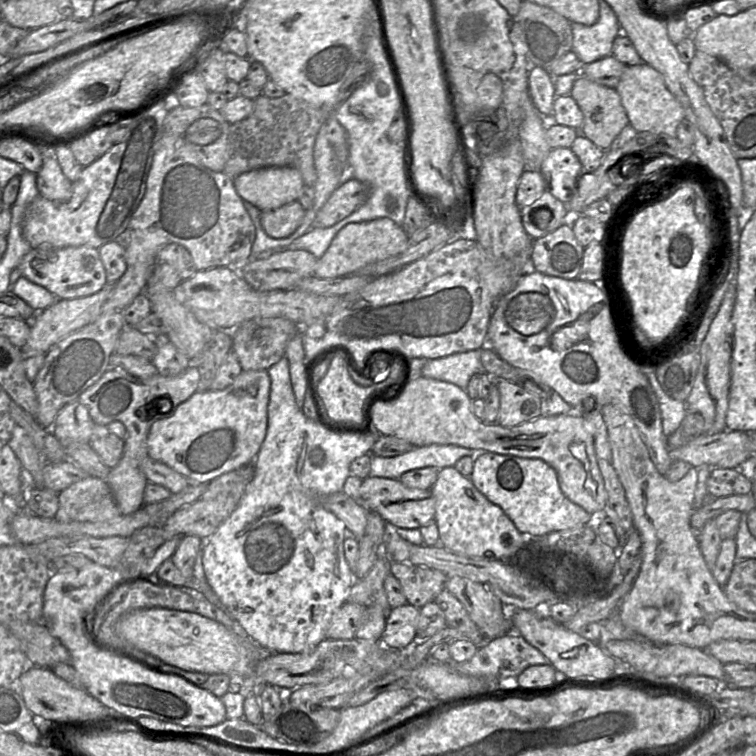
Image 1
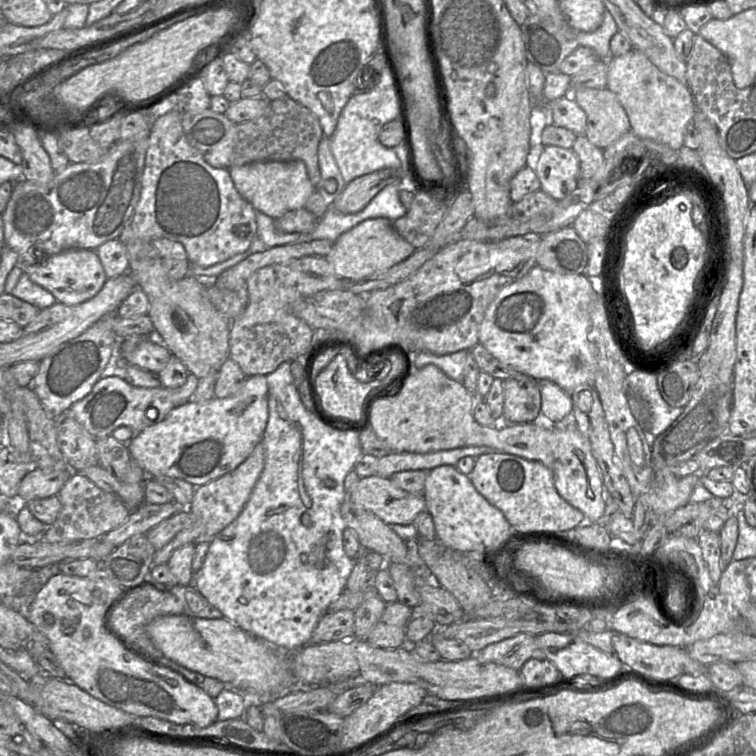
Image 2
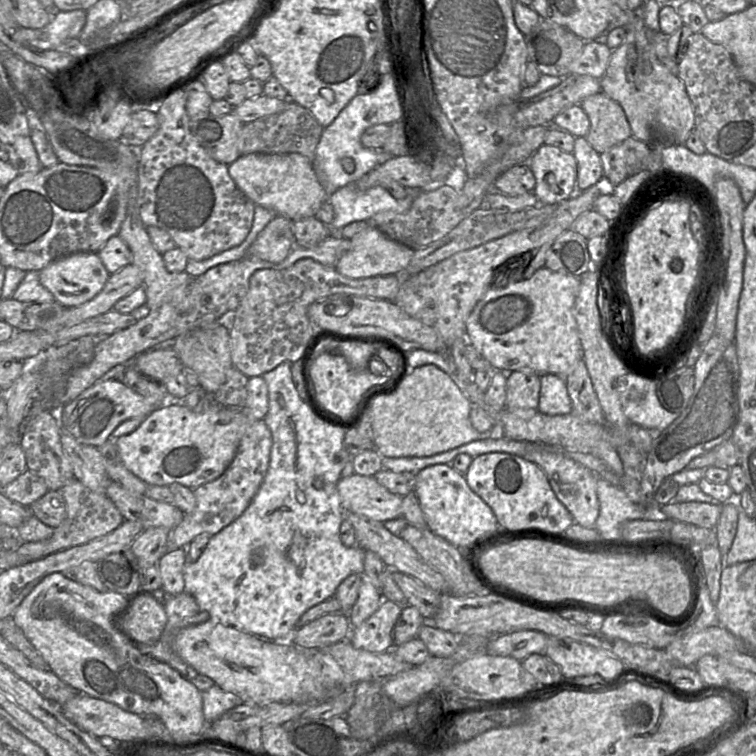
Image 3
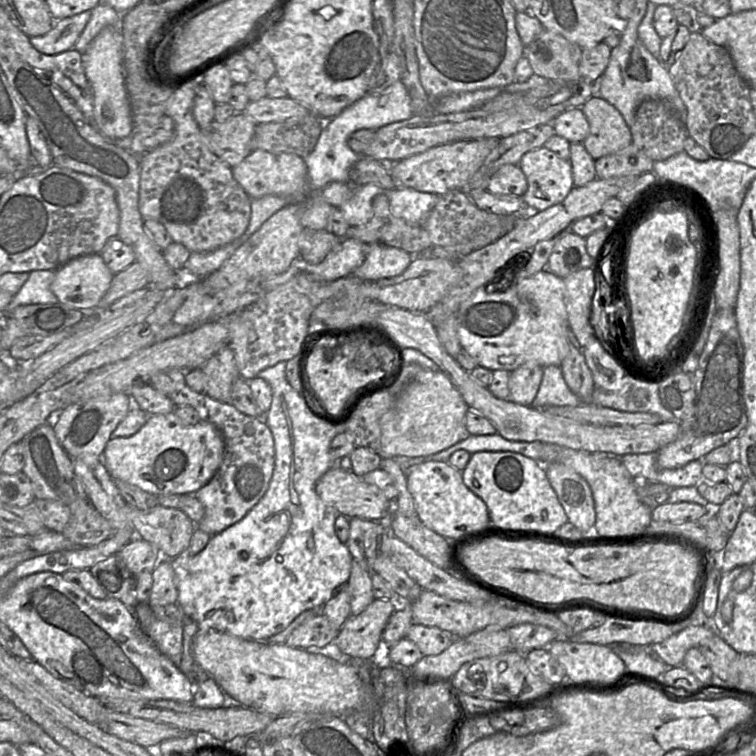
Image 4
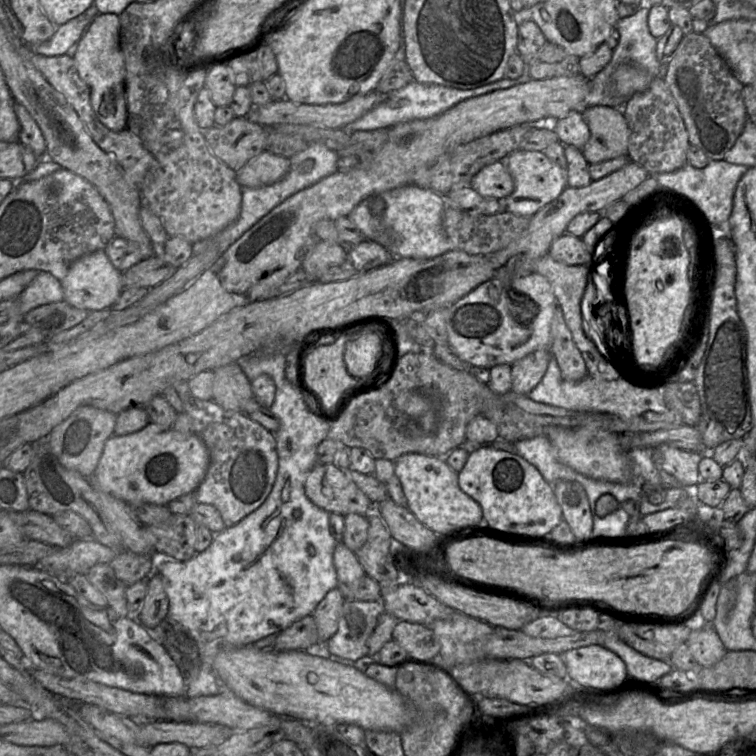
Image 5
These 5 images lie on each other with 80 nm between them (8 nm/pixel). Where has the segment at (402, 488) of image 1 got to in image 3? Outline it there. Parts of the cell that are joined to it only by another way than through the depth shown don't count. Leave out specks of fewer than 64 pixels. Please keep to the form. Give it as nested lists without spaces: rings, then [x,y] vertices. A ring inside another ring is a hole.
[[[354,473],[337,483],[341,504],[346,513],[355,513],[384,523],[402,517],[403,497],[391,493],[374,476]]]

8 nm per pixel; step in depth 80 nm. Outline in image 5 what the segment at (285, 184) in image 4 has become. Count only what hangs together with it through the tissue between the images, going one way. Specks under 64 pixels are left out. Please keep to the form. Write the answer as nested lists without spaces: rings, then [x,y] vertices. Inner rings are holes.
[[[264,150],[236,171],[236,177],[242,187],[257,188],[281,180],[289,168],[289,158]]]

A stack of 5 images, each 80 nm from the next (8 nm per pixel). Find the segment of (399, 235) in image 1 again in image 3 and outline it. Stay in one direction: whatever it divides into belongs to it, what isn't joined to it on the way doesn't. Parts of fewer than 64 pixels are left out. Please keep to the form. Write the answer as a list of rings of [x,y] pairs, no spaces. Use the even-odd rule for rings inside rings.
[[[374,227],[366,228],[350,239],[350,248],[343,253],[335,269],[341,275],[352,279],[402,273],[408,266],[415,250],[398,243]]]

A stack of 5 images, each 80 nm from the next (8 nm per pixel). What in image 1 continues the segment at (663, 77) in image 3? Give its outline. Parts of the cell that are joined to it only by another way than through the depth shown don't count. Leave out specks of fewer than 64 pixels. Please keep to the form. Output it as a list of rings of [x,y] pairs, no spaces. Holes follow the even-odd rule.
[[[646,63],[627,65],[615,88],[621,98],[630,125],[637,132],[651,132],[676,137],[676,129],[685,118],[681,104],[668,90],[663,76]]]

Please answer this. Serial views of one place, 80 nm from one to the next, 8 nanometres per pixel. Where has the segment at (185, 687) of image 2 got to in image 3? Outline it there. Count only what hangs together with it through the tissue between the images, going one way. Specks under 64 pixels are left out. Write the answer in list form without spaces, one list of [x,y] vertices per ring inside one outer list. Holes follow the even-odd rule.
[[[62,573],[43,578],[24,598],[11,617],[26,639],[62,681],[93,698],[113,703],[137,715],[156,715],[177,741],[193,740],[202,732],[205,718],[202,692],[168,664],[139,650],[111,624],[111,615],[124,606],[126,596],[116,592],[99,592],[69,580]]]

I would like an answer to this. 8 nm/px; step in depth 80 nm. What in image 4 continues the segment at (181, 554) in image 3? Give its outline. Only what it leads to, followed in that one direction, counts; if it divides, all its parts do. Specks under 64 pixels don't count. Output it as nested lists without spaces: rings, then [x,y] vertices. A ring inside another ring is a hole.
[[[164,559],[152,571],[153,584],[147,601],[150,607],[166,606],[177,601],[178,592],[171,563],[170,559]]]

